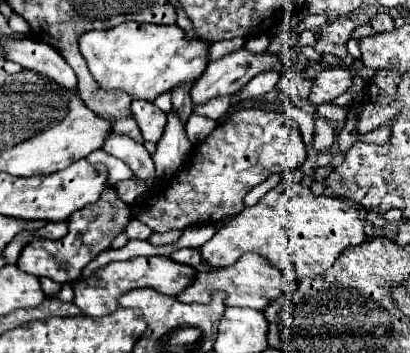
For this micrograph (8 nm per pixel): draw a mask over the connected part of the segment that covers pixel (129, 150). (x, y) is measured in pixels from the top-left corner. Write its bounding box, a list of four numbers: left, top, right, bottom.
[101,130,155,180]

